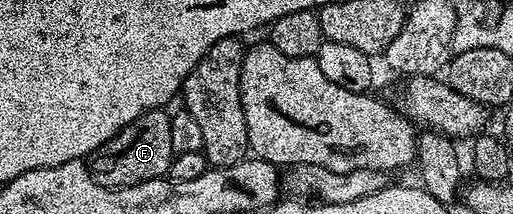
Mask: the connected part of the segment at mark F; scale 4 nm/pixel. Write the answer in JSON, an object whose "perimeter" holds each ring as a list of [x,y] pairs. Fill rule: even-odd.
{"perimeter":[[[165,109],[150,110],[132,120],[112,140],[95,150],[88,159],[90,178],[101,186],[131,186],[144,180],[165,178],[170,172],[170,161],[175,153],[172,148],[170,114]]]}

